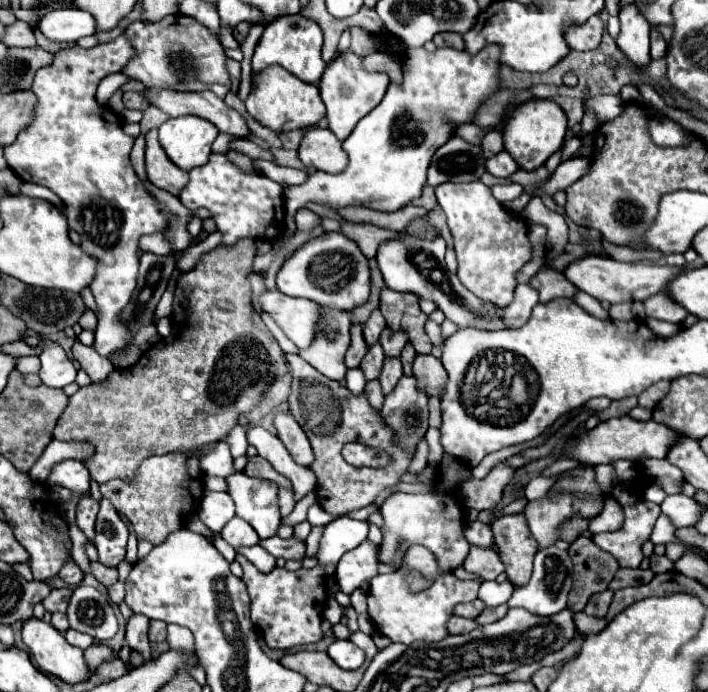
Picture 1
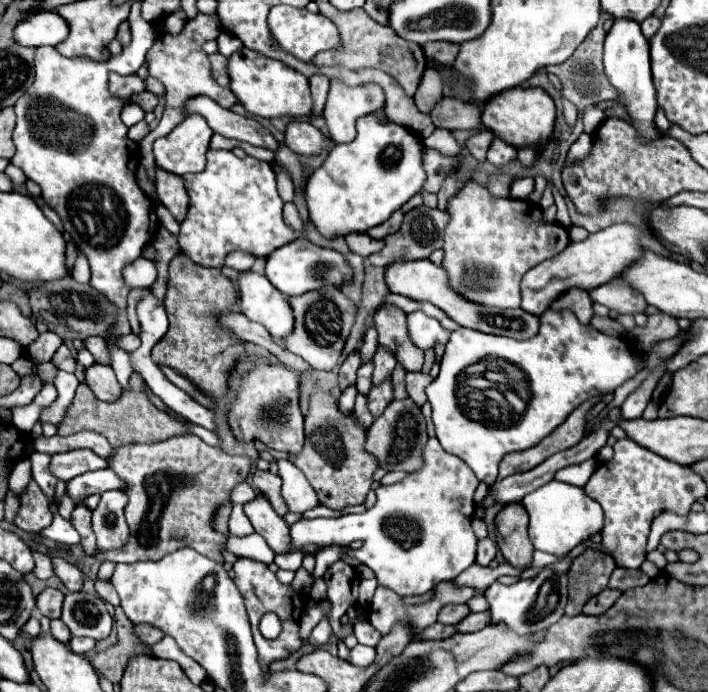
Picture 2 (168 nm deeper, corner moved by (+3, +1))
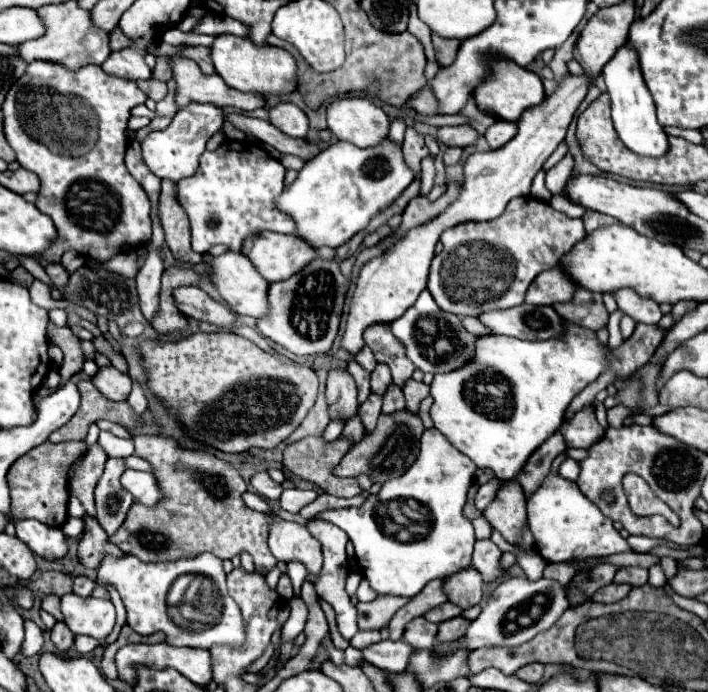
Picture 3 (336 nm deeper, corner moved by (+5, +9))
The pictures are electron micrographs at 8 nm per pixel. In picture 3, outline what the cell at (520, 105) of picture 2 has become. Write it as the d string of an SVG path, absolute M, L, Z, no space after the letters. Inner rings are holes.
M506 60L494 62L494 74L474 90L474 100L476 100L478 108L482 112L492 114L506 122L518 122L522 112L526 112L526 108L534 108L534 106L542 104L544 98L546 98L546 94L544 94L540 76L536 76L534 72L530 72L526 68L518 68L518 66L514 66L514 62L506 62Z

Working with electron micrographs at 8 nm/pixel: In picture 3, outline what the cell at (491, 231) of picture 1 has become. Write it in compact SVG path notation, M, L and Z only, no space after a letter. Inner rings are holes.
M532 196L512 198L502 216L488 222L462 222L440 234L444 250L432 260L428 290L434 302L452 314L478 316L494 308L520 306L536 274L556 266L584 236L580 218L568 218Z

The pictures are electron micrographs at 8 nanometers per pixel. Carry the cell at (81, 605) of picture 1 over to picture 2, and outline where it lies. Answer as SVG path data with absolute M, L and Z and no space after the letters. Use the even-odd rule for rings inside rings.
M68 592L62 606L62 622L70 628L72 636L104 640L112 632L114 618L102 598L86 592Z

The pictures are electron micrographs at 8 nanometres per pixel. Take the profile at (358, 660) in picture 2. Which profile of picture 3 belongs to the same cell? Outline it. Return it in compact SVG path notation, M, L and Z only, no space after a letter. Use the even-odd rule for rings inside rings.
M380 640L376 644L366 646L366 650L360 650L364 660L368 660L370 664L390 670L390 672L402 672L408 664L410 654L414 652L414 648L410 644L406 644L404 640L392 642L392 640Z

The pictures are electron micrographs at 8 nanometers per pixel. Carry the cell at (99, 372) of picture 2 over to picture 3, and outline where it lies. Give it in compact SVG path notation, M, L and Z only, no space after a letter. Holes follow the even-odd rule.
M114 366L98 368L96 376L92 376L92 384L108 398L108 400L126 400L130 394L130 376L122 374Z

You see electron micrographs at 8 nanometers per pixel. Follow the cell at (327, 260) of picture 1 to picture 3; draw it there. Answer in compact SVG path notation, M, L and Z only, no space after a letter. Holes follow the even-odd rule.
M262 232L248 238L242 254L254 262L268 282L290 278L316 258L316 250L308 242L302 242L302 238L274 232Z

